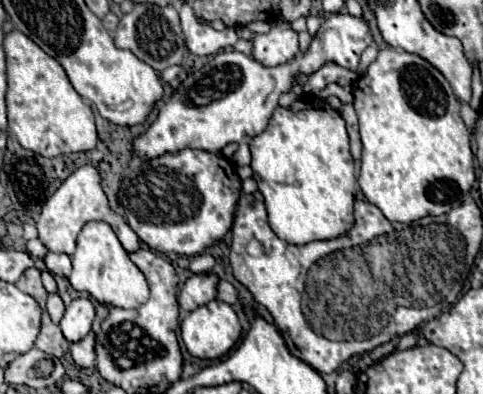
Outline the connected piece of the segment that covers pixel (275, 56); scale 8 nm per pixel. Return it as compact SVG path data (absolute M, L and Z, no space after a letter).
M274 22L268 34L252 34L248 28L236 30L240 38L248 38L254 44L254 58L264 66L278 66L298 56L298 34L284 22Z

